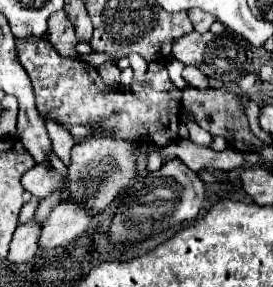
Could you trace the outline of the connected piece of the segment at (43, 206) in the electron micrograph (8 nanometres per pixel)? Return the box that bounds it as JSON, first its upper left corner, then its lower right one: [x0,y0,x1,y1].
[35,190,61,223]

